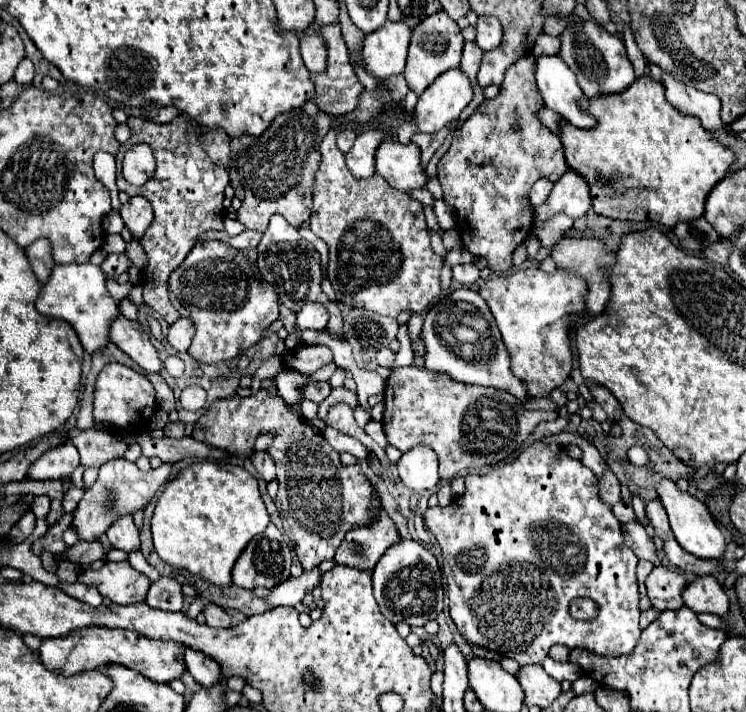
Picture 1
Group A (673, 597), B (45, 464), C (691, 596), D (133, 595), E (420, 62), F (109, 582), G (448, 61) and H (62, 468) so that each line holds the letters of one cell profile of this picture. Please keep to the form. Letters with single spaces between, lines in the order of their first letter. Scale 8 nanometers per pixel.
A
B H
C
D F
E G

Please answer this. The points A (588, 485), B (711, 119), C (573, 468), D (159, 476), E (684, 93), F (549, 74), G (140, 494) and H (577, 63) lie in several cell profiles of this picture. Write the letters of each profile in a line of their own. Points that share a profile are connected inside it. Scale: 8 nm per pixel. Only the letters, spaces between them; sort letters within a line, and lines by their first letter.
A C
B E
D G
F
H

